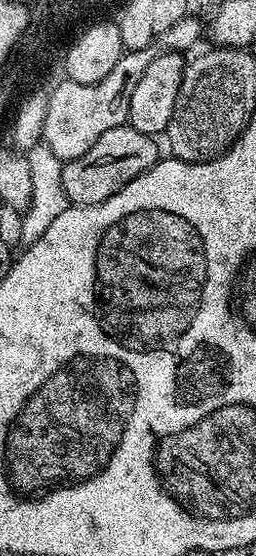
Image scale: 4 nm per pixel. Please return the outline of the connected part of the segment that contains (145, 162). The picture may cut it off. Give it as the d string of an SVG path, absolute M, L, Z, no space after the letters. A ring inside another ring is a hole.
M129 124L105 132L105 136L101 136L101 140L97 140L97 144L85 152L85 156L77 156L72 162L63 163L61 184L68 203L73 206L96 206L109 200L109 196L125 188L129 180L151 170L160 161L161 153L155 142L158 141L152 135L137 132L137 128Z

